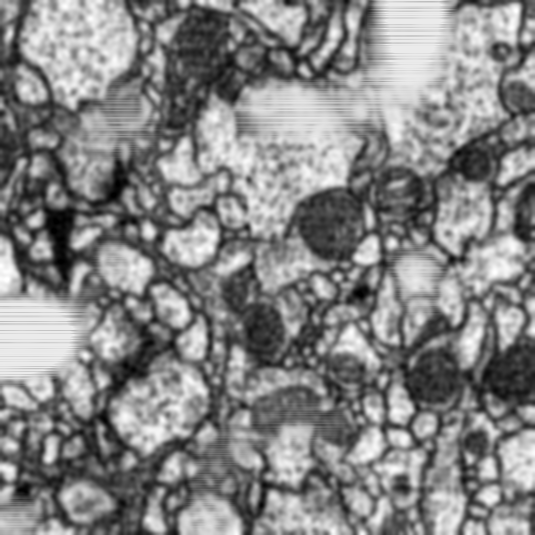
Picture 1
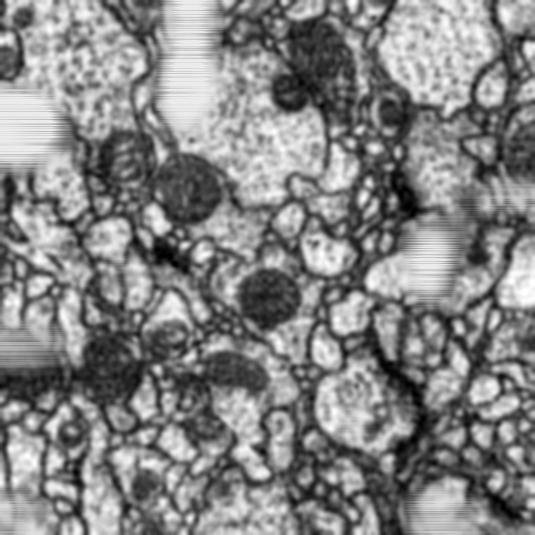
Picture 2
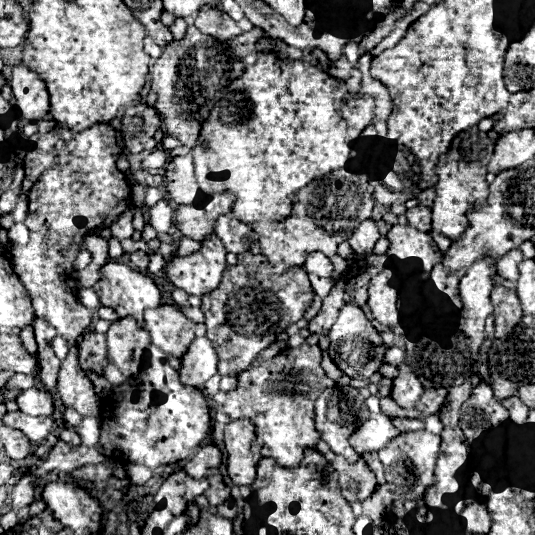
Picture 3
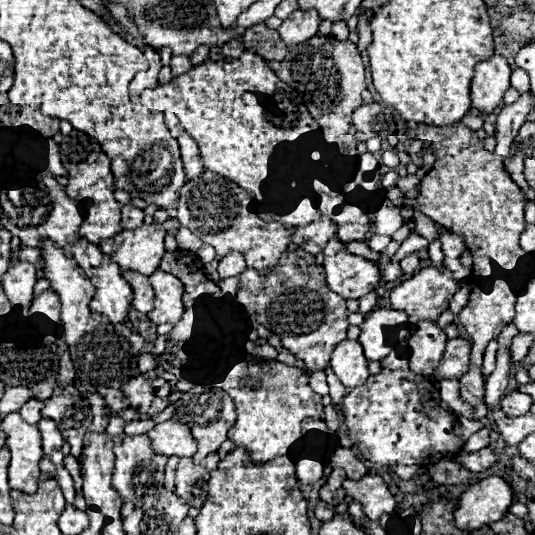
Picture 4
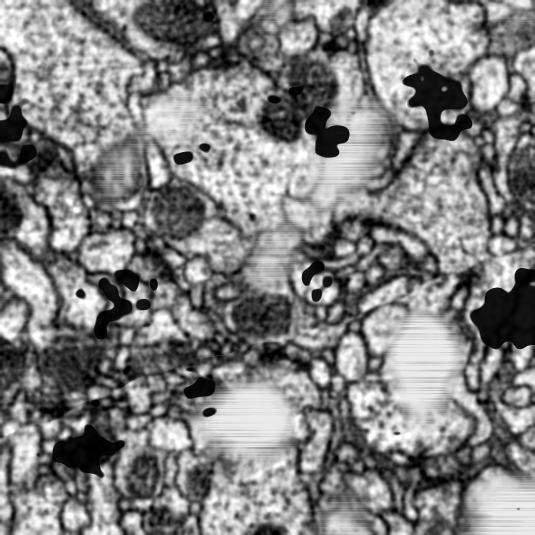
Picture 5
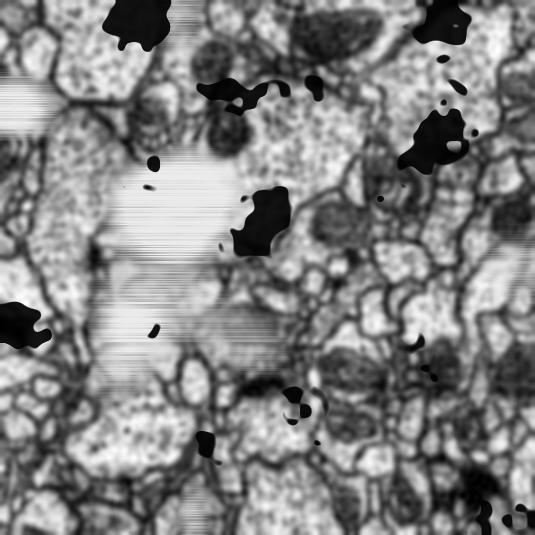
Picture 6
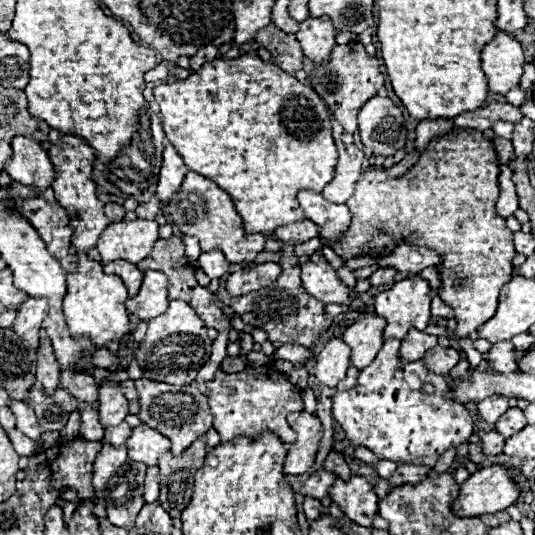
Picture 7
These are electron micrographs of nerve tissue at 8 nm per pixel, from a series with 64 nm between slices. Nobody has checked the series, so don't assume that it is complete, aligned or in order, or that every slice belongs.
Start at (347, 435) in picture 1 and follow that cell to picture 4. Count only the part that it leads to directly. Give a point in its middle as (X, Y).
(210, 413)

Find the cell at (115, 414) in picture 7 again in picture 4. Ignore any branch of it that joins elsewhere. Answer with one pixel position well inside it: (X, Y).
(139, 391)

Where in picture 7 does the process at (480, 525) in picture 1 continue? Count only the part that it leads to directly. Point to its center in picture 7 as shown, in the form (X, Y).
(56, 527)

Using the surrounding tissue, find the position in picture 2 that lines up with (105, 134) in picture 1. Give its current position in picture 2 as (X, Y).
(416, 140)

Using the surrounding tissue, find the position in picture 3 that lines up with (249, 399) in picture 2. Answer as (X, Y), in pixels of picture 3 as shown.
(273, 413)

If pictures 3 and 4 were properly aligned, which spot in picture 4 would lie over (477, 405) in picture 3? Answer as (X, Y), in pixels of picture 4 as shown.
(73, 406)

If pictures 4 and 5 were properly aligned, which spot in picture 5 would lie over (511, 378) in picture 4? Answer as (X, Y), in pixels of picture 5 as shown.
(512, 370)

